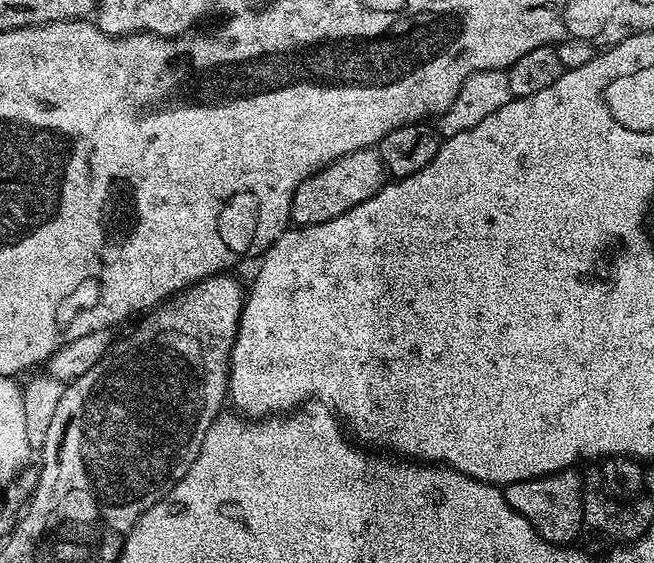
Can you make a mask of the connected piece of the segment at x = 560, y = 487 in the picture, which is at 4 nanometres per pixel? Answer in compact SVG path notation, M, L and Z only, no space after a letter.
M576 470L515 480L512 484L503 485L502 491L508 505L522 514L522 518L526 518L526 522L530 522L539 536L549 544L571 545L572 536L578 535L584 524L584 484Z

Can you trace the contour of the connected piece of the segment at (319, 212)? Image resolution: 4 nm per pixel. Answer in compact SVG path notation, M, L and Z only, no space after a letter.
M375 147L346 154L335 160L333 164L321 168L314 175L307 176L294 190L291 223L303 226L330 222L330 218L338 218L338 214L346 214L346 210L366 202L366 198L374 198L374 194L384 189L385 183L384 163Z

